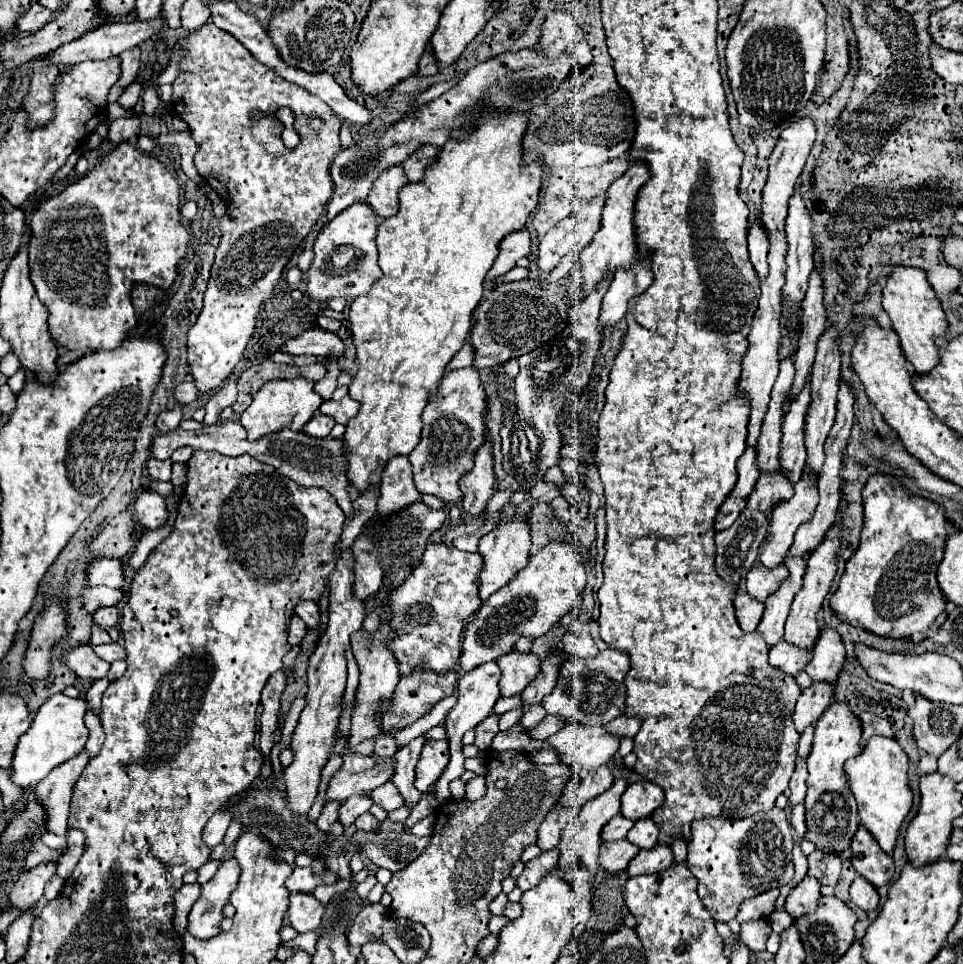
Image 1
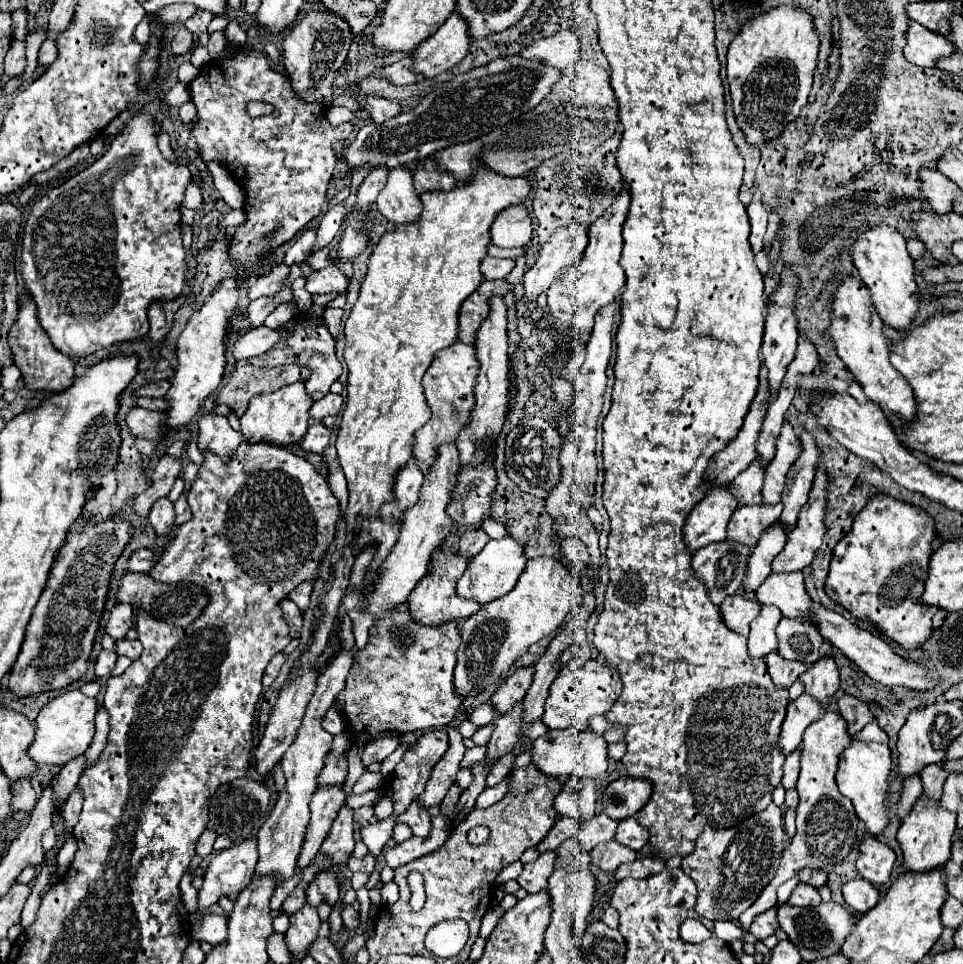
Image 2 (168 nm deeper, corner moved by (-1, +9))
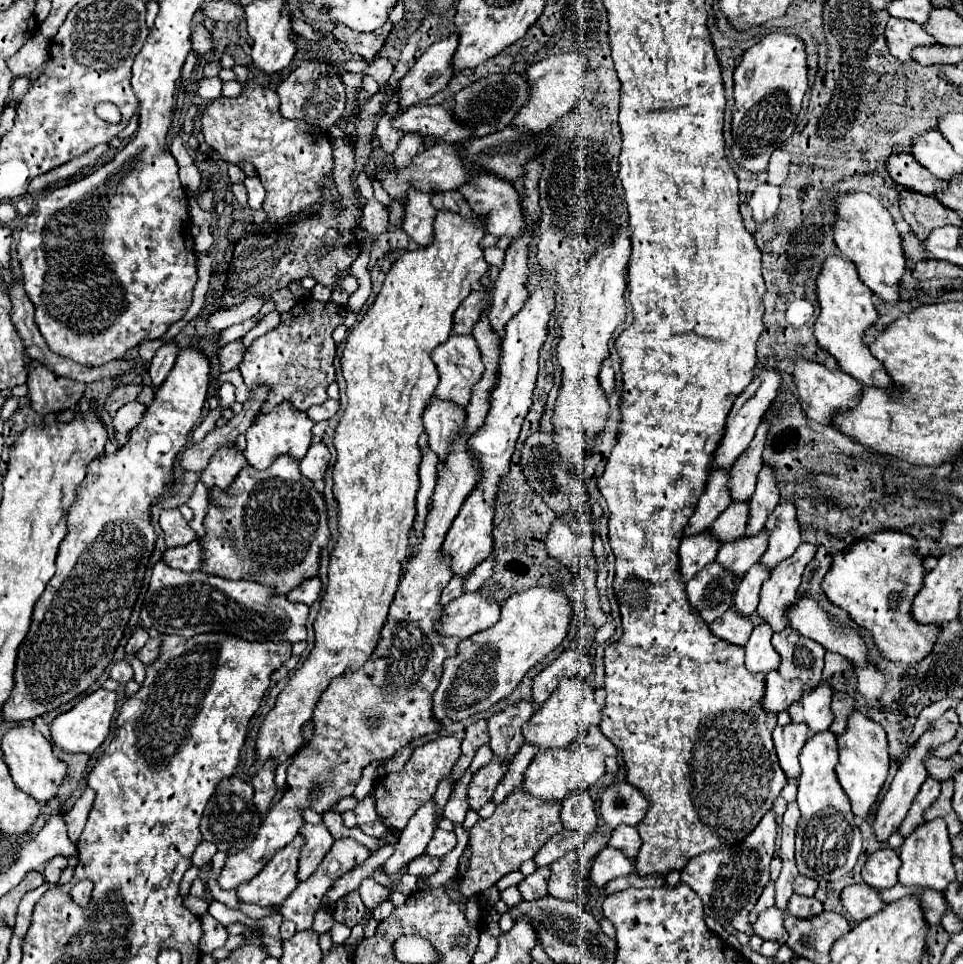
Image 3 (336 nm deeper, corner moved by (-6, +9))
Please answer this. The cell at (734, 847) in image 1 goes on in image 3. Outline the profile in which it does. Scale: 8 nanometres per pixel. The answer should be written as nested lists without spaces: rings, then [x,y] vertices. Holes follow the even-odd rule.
[[[768,811],[758,827],[746,837],[746,853],[740,853],[738,847],[732,847],[726,851],[708,851],[688,861],[682,871],[682,883],[692,887],[694,893],[702,899],[704,913],[708,917],[722,925],[732,925],[736,931],[742,931],[746,935],[754,935],[748,913],[768,883],[768,867],[776,851],[776,833],[776,817],[772,811]]]

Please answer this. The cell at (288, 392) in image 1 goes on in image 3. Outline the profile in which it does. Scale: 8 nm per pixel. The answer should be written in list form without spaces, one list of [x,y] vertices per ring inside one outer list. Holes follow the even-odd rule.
[[[290,403],[278,405],[268,415],[258,415],[258,419],[246,431],[246,451],[244,451],[244,457],[246,457],[248,465],[252,465],[258,471],[264,471],[280,455],[290,455],[296,461],[300,461],[306,455],[306,451],[308,451],[308,447],[312,443],[312,425],[314,423],[308,421],[308,415],[302,413],[302,411],[292,409]]]

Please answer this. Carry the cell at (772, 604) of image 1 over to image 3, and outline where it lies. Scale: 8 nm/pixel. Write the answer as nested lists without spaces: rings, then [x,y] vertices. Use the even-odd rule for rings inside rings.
[[[760,623],[754,627],[748,643],[744,645],[746,653],[746,667],[752,673],[770,673],[772,669],[778,669],[780,665],[780,655],[770,643],[772,639],[772,629],[766,623]]]

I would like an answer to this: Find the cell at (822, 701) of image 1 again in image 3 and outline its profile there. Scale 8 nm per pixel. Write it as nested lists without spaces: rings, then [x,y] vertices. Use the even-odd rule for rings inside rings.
[[[786,725],[776,727],[774,733],[774,749],[778,755],[778,763],[786,775],[786,779],[798,779],[800,777],[800,763],[798,755],[808,739],[808,727],[806,725]]]

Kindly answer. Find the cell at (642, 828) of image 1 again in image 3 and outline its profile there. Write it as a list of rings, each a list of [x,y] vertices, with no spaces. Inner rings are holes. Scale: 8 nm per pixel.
[[[620,825],[612,831],[612,837],[610,837],[608,845],[614,847],[614,849],[620,849],[630,861],[634,861],[638,849],[640,849],[640,835],[638,835],[636,827]]]

